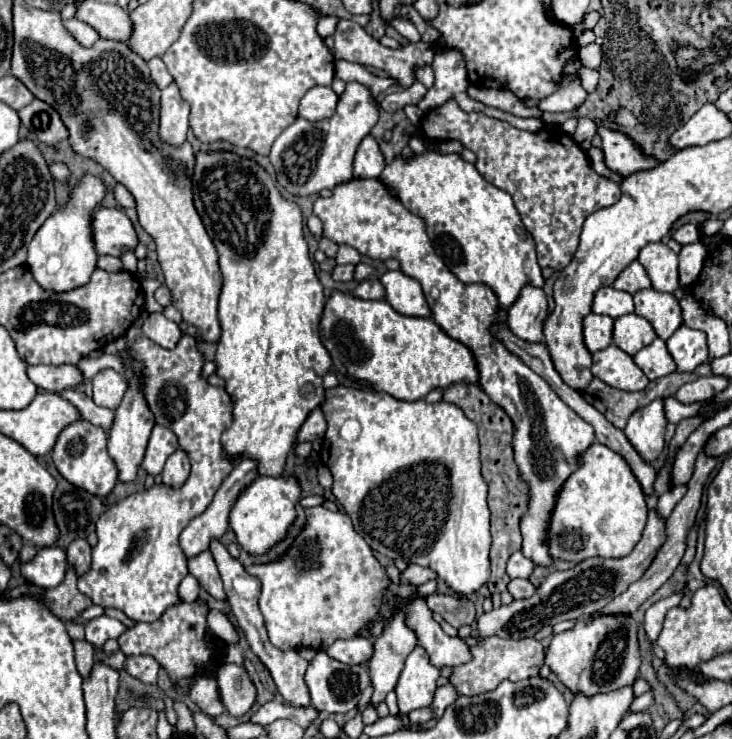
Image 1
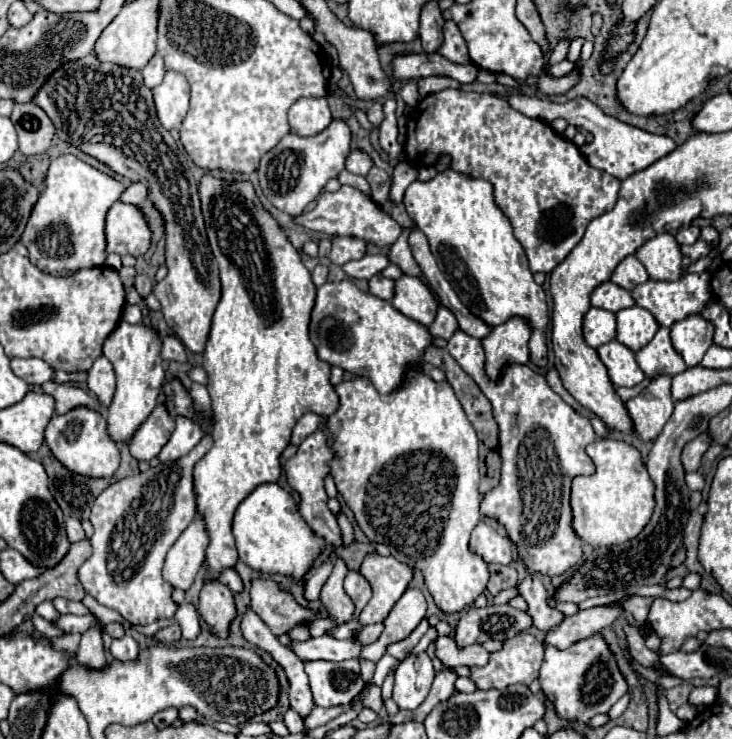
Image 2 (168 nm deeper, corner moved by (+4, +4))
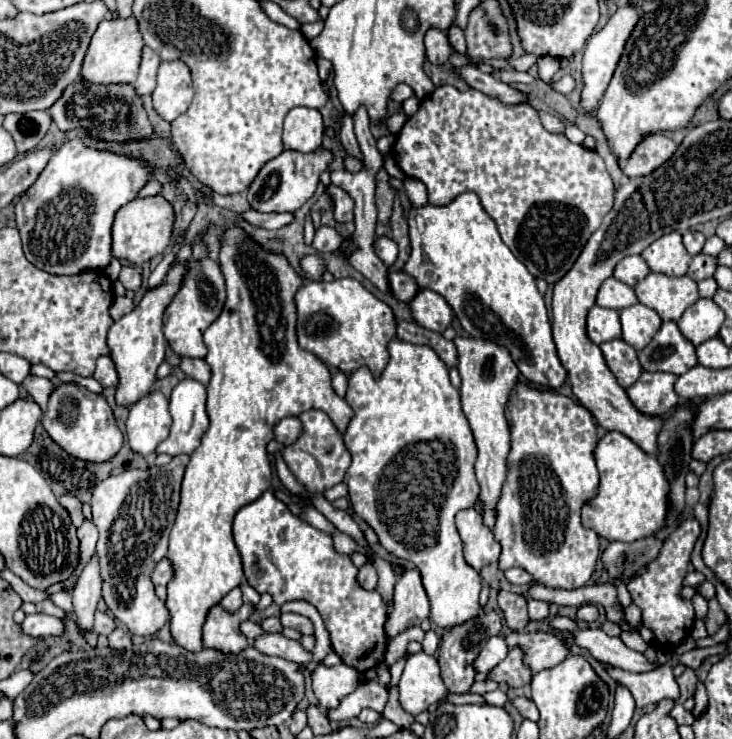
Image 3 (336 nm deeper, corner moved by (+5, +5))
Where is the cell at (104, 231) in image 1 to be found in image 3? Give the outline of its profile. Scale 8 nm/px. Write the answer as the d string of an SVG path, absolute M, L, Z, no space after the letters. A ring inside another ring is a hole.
M162 195L134 199L126 203L114 219L112 253L120 261L126 259L134 265L142 265L144 261L150 261L152 257L164 253L164 249L170 245L172 227L174 227L174 207Z

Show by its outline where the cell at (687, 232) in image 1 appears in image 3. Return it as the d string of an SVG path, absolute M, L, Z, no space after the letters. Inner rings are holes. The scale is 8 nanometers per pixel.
M684 231L682 237L684 237L684 247L690 255L698 255L706 243L706 237L700 231Z

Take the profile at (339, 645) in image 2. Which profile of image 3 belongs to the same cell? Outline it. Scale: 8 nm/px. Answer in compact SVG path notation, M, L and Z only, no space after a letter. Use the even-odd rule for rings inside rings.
M264 633L254 639L252 643L254 649L258 649L264 655L274 655L282 657L288 661L296 661L302 665L308 665L312 659L312 653L308 653L298 641L286 639L282 633Z

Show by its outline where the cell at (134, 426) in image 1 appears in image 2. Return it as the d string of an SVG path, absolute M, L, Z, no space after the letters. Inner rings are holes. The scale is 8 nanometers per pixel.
M119 322L117 328L107 336L103 346L103 356L113 364L117 374L117 392L109 406L107 414L107 432L113 442L129 444L137 428L147 420L147 416L155 410L161 384L165 380L165 368L161 358L161 338L155 328L145 324L127 324Z

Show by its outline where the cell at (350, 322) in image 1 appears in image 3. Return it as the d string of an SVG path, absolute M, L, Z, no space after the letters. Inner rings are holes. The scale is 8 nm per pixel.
M336 279L332 283L312 281L302 285L294 295L298 323L298 345L314 353L320 361L352 373L360 367L370 367L378 377L388 363L388 341L394 339L392 309L364 289L356 279Z

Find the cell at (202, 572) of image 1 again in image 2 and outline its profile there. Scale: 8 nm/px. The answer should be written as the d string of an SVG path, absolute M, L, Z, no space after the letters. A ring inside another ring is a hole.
M205 580L199 594L199 614L219 636L227 636L229 622L235 618L235 602L231 590L221 580Z

